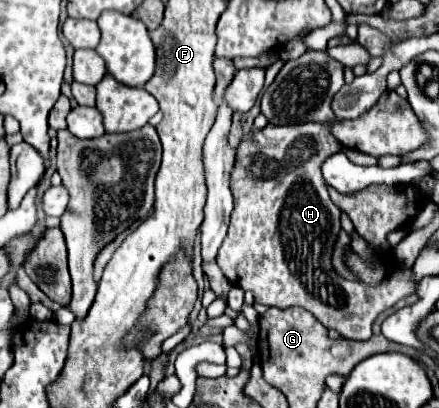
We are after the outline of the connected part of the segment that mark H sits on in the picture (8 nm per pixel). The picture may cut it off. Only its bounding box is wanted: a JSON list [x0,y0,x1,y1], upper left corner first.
[217,125,415,341]

